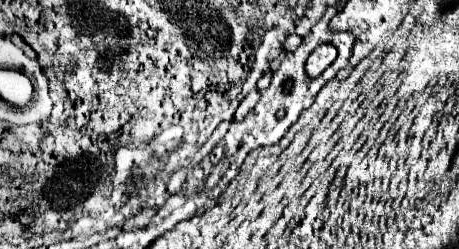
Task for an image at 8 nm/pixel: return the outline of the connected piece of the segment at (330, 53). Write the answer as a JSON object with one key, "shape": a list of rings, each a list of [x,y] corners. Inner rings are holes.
{"shape":[[[322,46],[322,48],[314,50],[312,56],[308,58],[308,62],[306,62],[306,74],[308,74],[310,78],[316,78],[316,76],[320,76],[320,72],[324,72],[334,60],[336,60],[336,50],[330,48],[330,46]]]}

